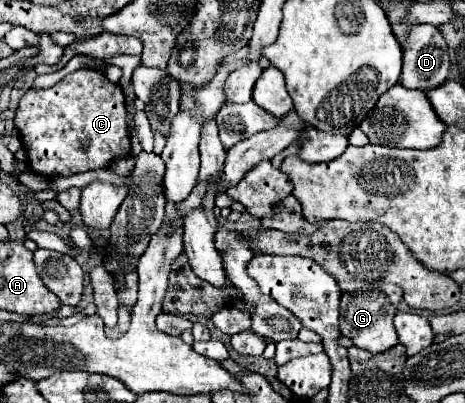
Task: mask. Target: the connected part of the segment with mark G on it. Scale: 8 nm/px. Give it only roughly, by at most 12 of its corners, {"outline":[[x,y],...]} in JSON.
{"outline":[[369,283],[341,297],[339,331],[369,353],[397,345],[403,293]]}

